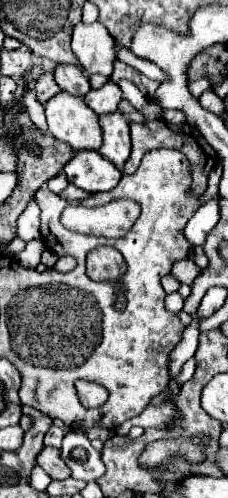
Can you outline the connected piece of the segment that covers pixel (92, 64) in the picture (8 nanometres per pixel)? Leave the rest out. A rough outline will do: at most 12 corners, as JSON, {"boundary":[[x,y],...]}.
{"boundary":[[79,22],[71,48],[89,74],[111,76],[117,50],[101,22]]}

